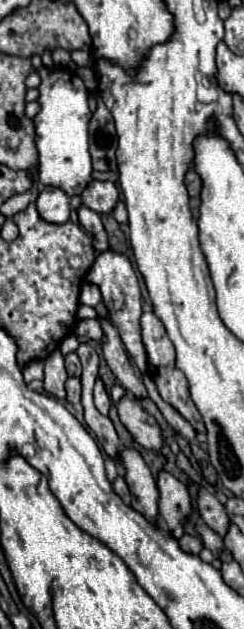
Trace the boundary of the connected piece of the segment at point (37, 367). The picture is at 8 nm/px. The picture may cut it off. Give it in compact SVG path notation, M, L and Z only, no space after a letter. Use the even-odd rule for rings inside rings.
M32 360L30 364L24 366L24 380L32 382L32 380L42 380L44 378L44 360Z

